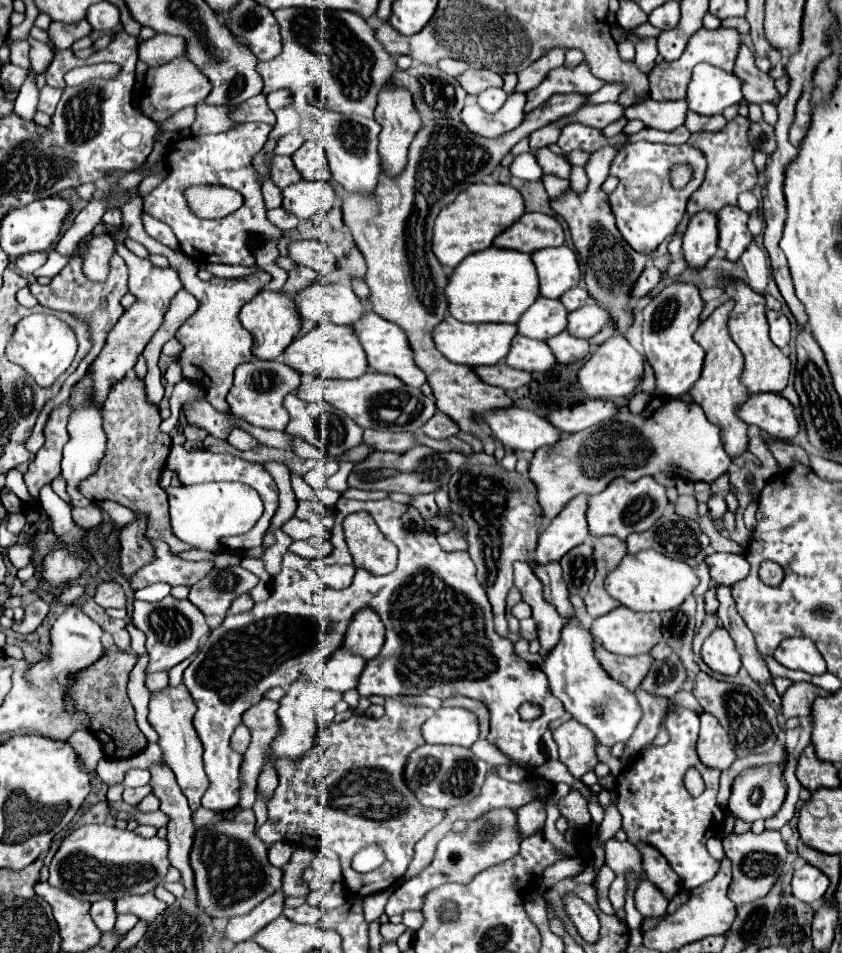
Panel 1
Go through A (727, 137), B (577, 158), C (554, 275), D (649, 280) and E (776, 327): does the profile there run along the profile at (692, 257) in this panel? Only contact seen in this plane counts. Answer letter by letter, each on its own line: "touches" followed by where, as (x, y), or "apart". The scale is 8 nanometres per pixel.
A: touches (703, 211)
B: apart
C: apart
D: apart
E: apart

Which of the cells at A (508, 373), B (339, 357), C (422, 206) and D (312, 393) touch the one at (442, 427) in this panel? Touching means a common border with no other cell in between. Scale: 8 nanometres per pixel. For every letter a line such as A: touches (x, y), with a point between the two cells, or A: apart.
A: apart
B: apart
C: touches (450, 417)
D: touches (428, 420)

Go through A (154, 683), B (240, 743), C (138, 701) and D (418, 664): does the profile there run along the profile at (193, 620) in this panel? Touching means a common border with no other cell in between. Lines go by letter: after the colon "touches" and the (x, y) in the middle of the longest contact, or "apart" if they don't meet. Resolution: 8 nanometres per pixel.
A: touches (157, 671)
B: apart
C: touches (145, 664)
D: touches (203, 641)

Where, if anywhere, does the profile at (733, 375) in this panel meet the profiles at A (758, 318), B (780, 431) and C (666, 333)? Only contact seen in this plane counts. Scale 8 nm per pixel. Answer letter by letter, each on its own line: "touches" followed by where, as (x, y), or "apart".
A: touches (737, 346)
B: touches (739, 417)
C: touches (704, 356)

